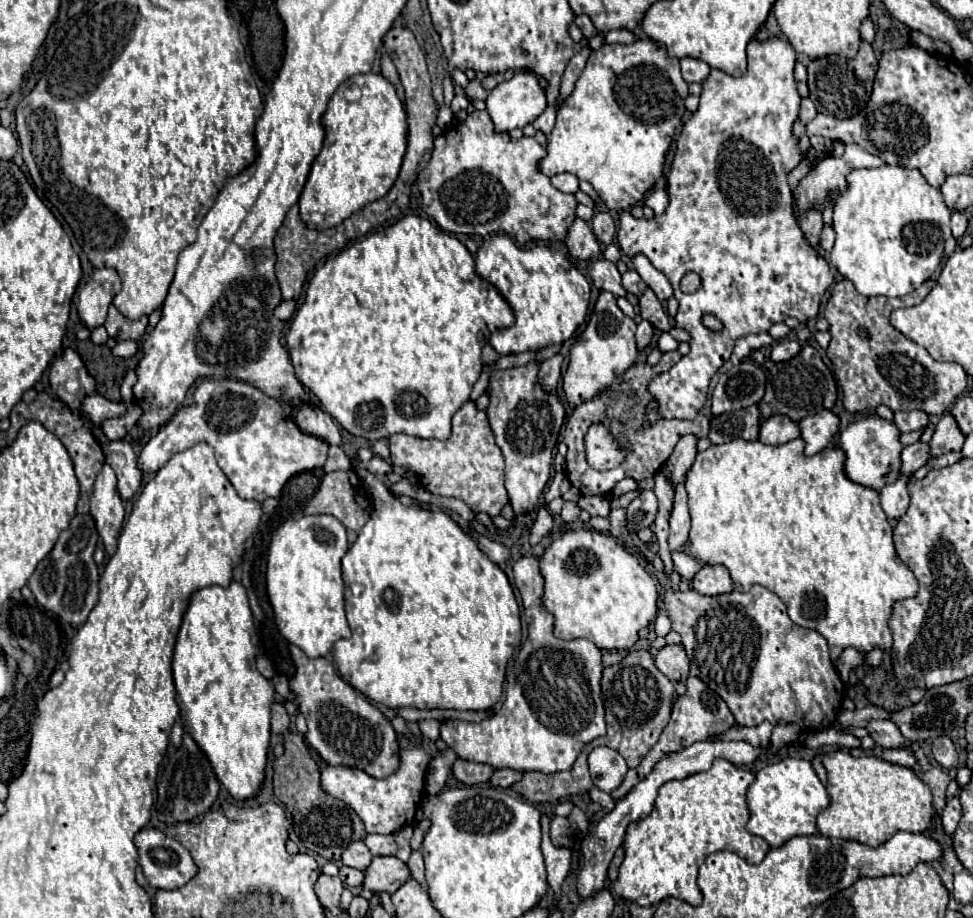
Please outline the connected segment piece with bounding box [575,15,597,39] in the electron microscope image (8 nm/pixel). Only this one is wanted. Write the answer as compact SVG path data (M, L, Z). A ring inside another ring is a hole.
M577 15L577 17L575 17L575 23L577 23L577 25L579 25L579 29L583 31L585 39L589 39L589 37L593 37L593 35L597 33L595 25L591 23L591 19L589 19L587 15Z

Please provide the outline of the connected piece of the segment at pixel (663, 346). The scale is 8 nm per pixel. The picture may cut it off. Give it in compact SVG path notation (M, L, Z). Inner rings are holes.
M661 333L659 341L657 341L657 349L661 353L667 353L667 351L675 351L677 349L677 341L669 335L669 333Z

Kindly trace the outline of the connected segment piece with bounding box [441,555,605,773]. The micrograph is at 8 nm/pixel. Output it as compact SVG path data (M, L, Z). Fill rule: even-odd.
M521 557L513 565L514 585L521 593L524 618L529 635L521 645L521 651L515 659L515 683L507 687L505 703L501 711L479 721L467 723L459 719L449 719L441 723L441 739L449 749L453 749L461 759L487 763L493 769L515 769L515 771L541 771L541 773L559 773L569 771L583 751L583 747L605 735L605 709L601 701L599 677L603 673L601 649L589 639L563 641L553 635L553 615L543 605L543 575L539 571L539 557Z

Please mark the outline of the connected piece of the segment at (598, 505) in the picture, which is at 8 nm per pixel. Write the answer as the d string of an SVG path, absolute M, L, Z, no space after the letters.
M584 496L578 500L581 509L586 510L592 517L600 516L607 518L610 514L610 498L605 496Z

